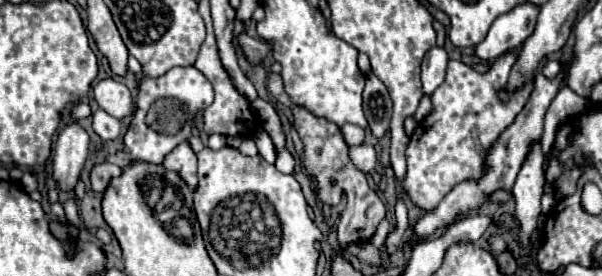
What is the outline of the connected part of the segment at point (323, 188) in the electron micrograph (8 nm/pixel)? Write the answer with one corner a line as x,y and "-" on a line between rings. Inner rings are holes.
271,74
269,78
269,92
277,98
277,102
281,102
283,106
293,104
291,112
295,116
295,128
297,134
305,146
305,166
309,170
309,174
313,174
317,178
317,196
323,204
339,204
341,200
345,200
345,210
341,212
341,222
337,226
337,234
341,244
351,244
351,242
367,242
377,224
385,218
385,204
381,202
381,198
377,196
375,190
369,188
365,174
351,162
349,158
349,146
343,140
341,128
333,122
329,122
327,118
309,114
309,110
305,110
303,106
297,106
289,94
285,94
283,90
283,80
279,74
-
333,180
333,184
331,184

